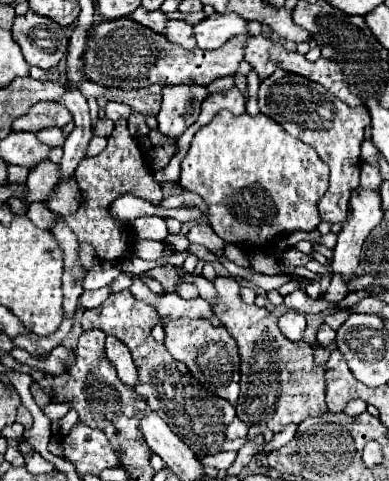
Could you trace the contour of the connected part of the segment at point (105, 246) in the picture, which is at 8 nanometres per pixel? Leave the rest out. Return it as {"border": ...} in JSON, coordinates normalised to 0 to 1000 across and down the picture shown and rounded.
{"border":[[[303,247],[293,256],[293,272],[278,285],[278,301],[257,322],[206,335],[190,372],[201,376],[211,401],[211,426],[190,447],[165,451],[165,459],[201,489],[206,501],[226,501],[242,514],[247,534],[257,543],[314,543],[332,534],[339,526],[342,486],[329,472],[288,451],[283,426],[324,401],[386,418],[391,426],[411,426],[422,418],[422,405],[411,397],[411,385],[386,364],[380,331],[370,331],[370,318],[360,314],[350,289],[329,277],[324,247]]]}

